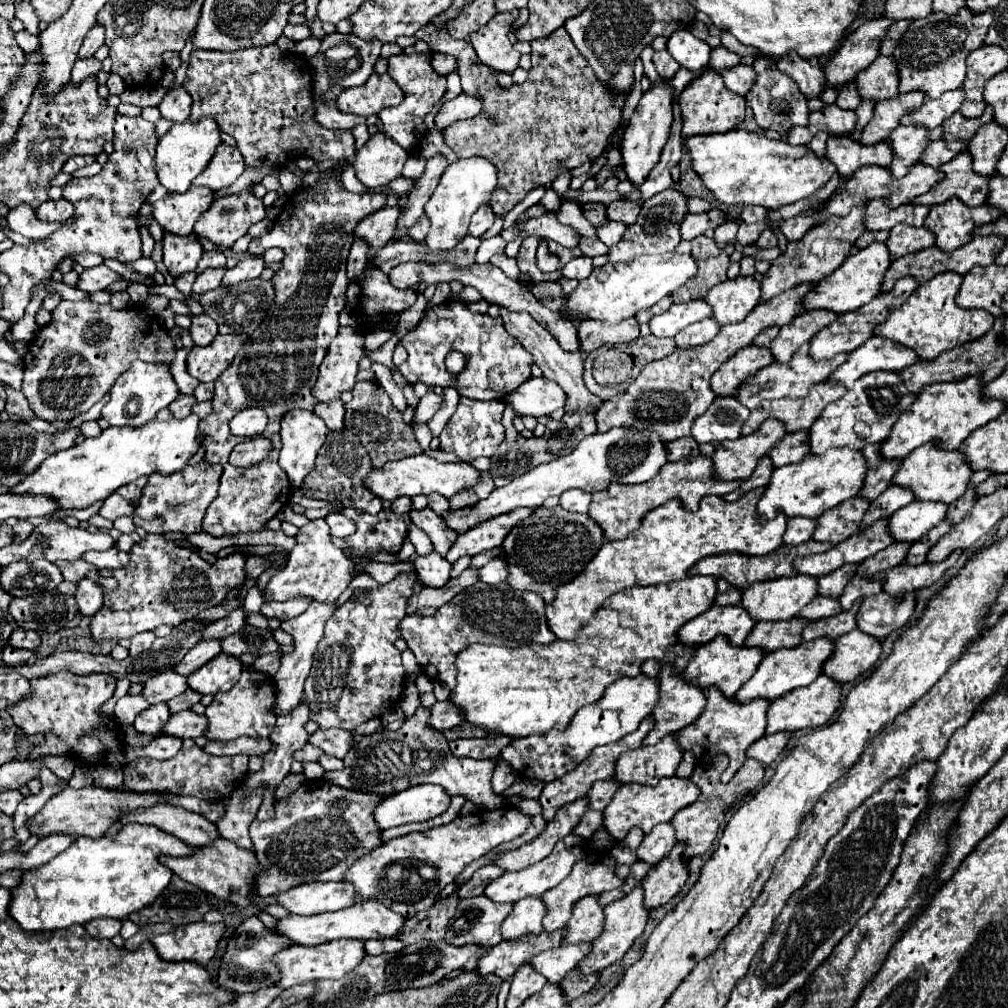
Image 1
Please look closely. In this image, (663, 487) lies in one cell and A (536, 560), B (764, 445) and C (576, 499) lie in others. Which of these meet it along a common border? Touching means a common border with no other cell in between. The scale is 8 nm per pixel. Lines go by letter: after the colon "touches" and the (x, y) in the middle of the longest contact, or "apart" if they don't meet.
A: touches (597, 525)
B: touches (720, 479)
C: touches (589, 504)

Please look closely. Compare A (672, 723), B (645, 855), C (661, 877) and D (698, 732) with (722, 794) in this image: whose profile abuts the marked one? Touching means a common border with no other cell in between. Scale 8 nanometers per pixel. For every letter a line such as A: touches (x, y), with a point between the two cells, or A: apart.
A: apart
B: touches (674, 831)
C: touches (683, 849)
D: touches (726, 766)

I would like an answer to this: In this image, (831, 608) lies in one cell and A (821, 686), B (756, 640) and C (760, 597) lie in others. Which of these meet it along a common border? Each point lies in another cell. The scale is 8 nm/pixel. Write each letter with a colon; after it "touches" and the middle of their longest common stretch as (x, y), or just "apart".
A: apart
B: touches (801, 618)
C: touches (805, 604)

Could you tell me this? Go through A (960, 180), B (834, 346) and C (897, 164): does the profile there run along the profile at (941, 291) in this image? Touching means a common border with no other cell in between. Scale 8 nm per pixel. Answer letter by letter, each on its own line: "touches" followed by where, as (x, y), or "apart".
A: apart
B: touches (894, 308)
C: apart

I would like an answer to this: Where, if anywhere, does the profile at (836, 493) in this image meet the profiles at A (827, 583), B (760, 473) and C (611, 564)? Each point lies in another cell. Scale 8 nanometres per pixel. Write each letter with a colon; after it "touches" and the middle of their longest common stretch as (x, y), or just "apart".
A: apart
B: touches (769, 478)
C: touches (770, 519)

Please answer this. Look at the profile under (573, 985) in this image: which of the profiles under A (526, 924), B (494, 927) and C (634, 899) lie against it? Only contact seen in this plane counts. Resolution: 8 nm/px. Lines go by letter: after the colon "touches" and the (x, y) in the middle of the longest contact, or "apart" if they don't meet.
A: apart
B: apart
C: touches (584, 973)

